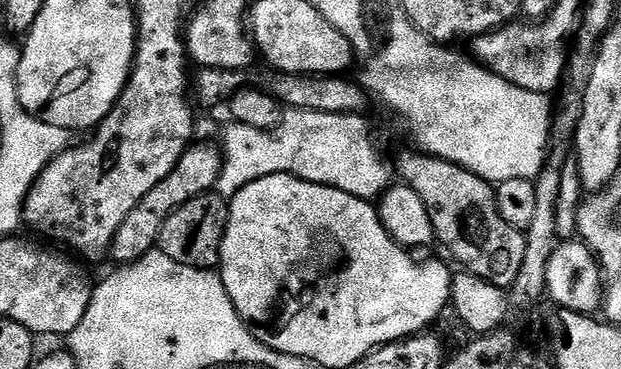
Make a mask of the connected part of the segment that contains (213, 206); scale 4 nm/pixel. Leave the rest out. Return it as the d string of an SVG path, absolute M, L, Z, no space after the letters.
M217 191L189 199L189 203L177 207L169 219L165 219L159 236L158 252L169 255L173 263L181 263L185 267L214 270L218 266L221 243L225 239L228 208L228 198L222 197Z

